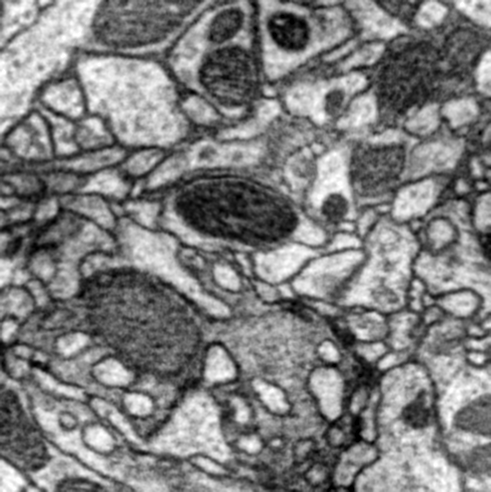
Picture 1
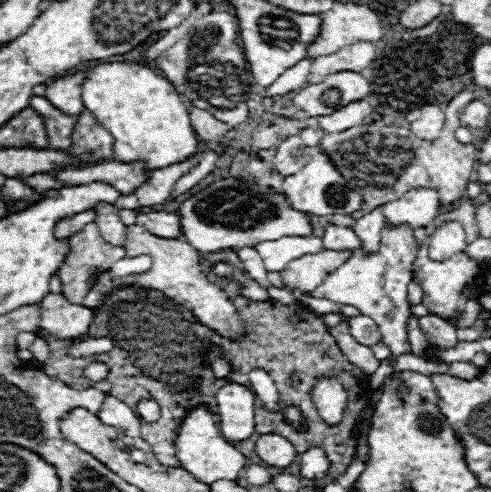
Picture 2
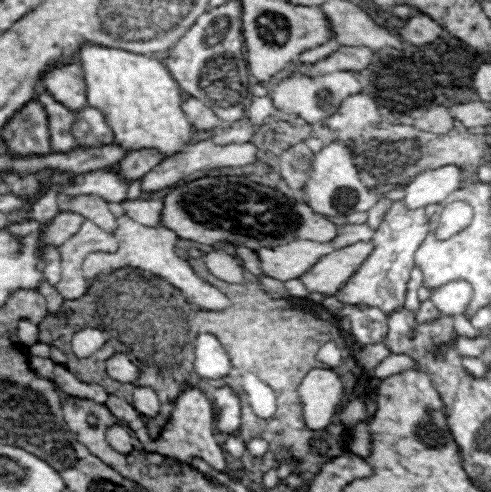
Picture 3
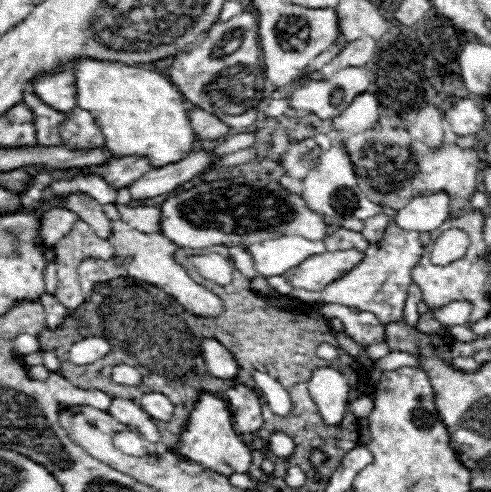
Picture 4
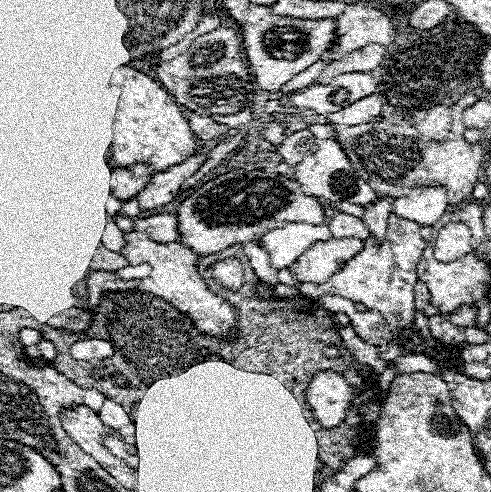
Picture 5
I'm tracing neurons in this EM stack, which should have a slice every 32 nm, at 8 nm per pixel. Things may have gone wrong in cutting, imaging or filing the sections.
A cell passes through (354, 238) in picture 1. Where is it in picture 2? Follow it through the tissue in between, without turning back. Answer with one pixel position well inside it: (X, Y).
(337, 238)

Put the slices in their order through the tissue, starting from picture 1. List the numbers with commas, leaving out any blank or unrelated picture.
1, 3, 4, 5, 2

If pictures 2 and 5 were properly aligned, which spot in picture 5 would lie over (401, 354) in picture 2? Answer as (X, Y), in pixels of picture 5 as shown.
(411, 355)

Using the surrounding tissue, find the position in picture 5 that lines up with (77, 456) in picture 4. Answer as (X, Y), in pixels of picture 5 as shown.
(70, 450)

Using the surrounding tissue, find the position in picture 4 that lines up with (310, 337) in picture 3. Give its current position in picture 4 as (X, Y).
(303, 336)

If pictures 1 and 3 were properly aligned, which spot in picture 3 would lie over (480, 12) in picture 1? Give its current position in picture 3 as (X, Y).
(473, 33)

